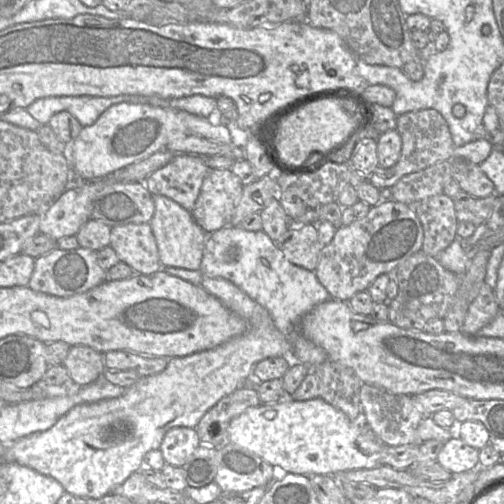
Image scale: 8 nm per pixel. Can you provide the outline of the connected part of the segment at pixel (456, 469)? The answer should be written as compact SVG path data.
M455 434L444 443L437 462L452 474L462 473L479 466L479 450Z

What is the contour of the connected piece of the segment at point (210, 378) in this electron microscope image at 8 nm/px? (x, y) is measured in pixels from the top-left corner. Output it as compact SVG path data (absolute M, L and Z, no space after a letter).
M204 278L201 281L200 286L203 287L207 292L212 294L214 297L216 297L231 312L235 313L246 321L248 329L244 334L234 337L213 349L201 351L184 357L171 358L164 371L156 375L141 377L135 384L133 384L129 388L126 388L125 392L117 398L101 400L94 403L85 403L73 407L47 431L31 434L14 441L10 445L6 445L6 451L3 457L3 461L6 463L16 462L20 465L34 469L41 474L50 476L56 479L64 487L65 492L68 492L74 496L82 498L101 498L107 494L111 494L116 486L123 483L134 472L142 470L143 458L145 454L149 451L157 450L160 448L160 445L167 431L175 427L195 428L200 419L210 408L212 408L220 399L240 388L244 384L244 382L249 379L253 367L256 363L270 357L284 357L285 359L291 359L293 361L292 346L286 339L286 337L276 328L269 312L265 308L260 306L257 302L252 300L239 287L223 278Z

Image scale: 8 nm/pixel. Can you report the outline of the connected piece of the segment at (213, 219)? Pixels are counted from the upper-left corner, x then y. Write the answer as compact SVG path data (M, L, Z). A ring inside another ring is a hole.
M211 169L205 176L191 215L210 234L230 225L243 184L230 169Z

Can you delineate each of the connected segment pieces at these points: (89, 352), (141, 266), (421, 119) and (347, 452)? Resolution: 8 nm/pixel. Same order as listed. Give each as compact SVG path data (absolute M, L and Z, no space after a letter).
M86 345L71 346L62 365L67 369L70 381L86 386L101 378L106 371L104 354Z
M131 223L111 228L109 246L135 274L150 275L162 268L156 239L149 223Z
M425 109L401 114L397 116L397 132L402 139L401 155L398 162L390 168L378 167L369 177L369 182L378 189L391 188L402 177L426 169L436 163L451 160L456 148L447 122L443 116L434 109Z
M320 397L309 399L305 401L286 401L282 403L275 404L260 404L257 407L249 407L239 416L231 420L228 426L228 442L242 448L247 449L248 451L258 455L260 458L265 460L270 465L280 466L287 473L293 473L298 475L334 475L339 472L355 469L371 469L381 465L381 452L383 443L371 430L371 428L362 420L362 407L361 407L361 420L360 421L351 421L345 413L343 413L338 408L327 403Z

